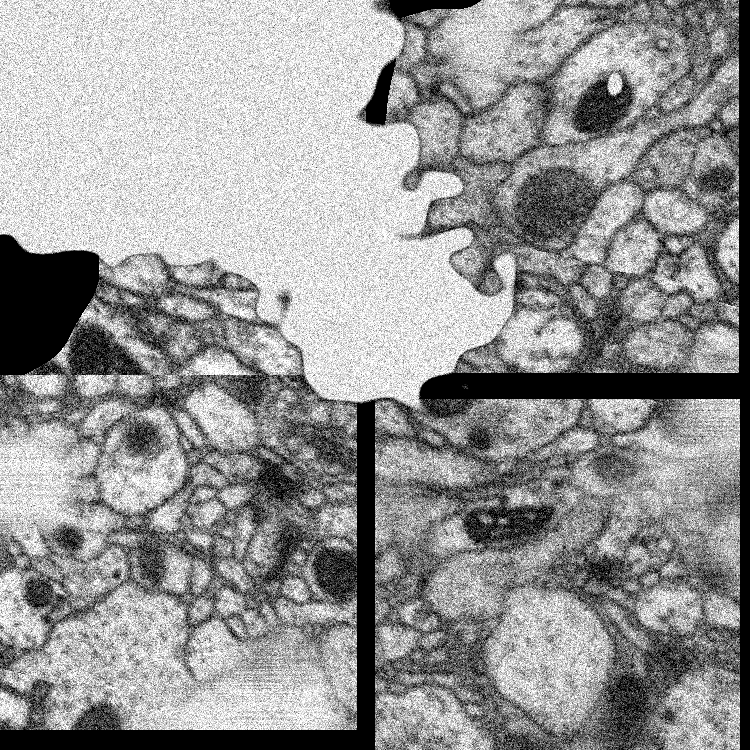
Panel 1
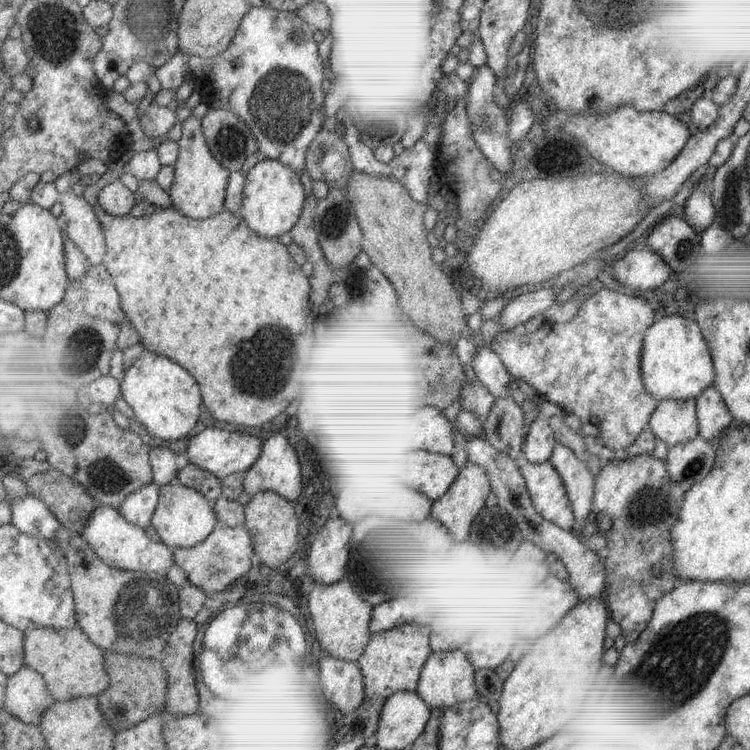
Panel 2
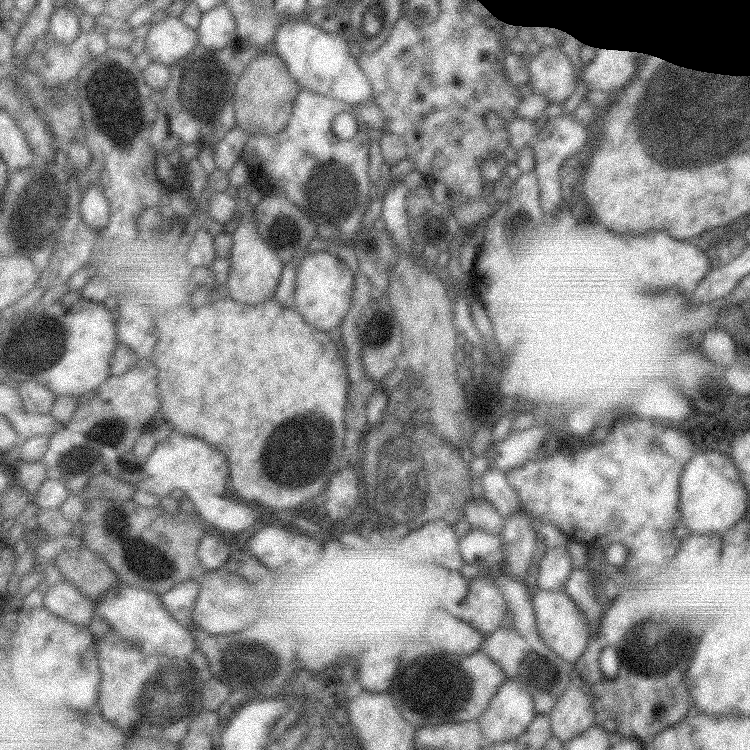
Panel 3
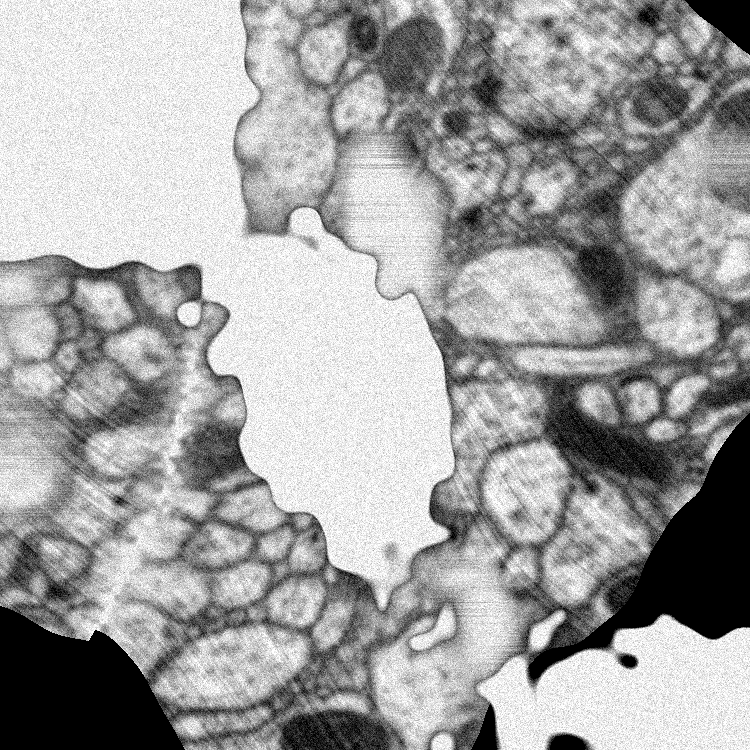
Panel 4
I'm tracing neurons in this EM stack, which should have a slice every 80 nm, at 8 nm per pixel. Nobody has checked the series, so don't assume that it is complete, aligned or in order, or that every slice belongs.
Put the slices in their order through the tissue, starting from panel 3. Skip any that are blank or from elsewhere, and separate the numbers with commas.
3, 2, 4, 1

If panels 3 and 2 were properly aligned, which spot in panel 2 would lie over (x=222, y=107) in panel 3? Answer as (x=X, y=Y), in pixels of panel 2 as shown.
(x=168, y=30)

